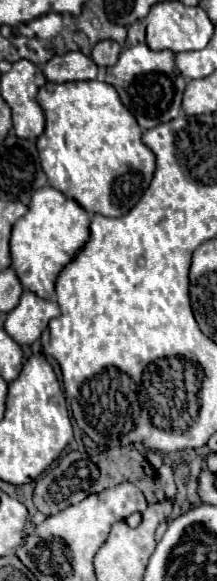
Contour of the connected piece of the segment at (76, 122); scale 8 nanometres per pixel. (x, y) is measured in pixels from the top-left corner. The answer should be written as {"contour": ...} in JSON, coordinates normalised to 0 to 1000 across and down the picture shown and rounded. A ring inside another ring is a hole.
{"contour":[[[452,138],[295,145],[212,141],[175,158],[175,179],[212,196],[212,224],[175,238],[175,265],[194,269],[194,293],[221,303],[221,317],[359,348],[396,365],[424,361],[470,372],[590,368],[700,313],[719,269],[654,244],[654,224],[599,189],[553,176],[544,158],[507,145]]]}

